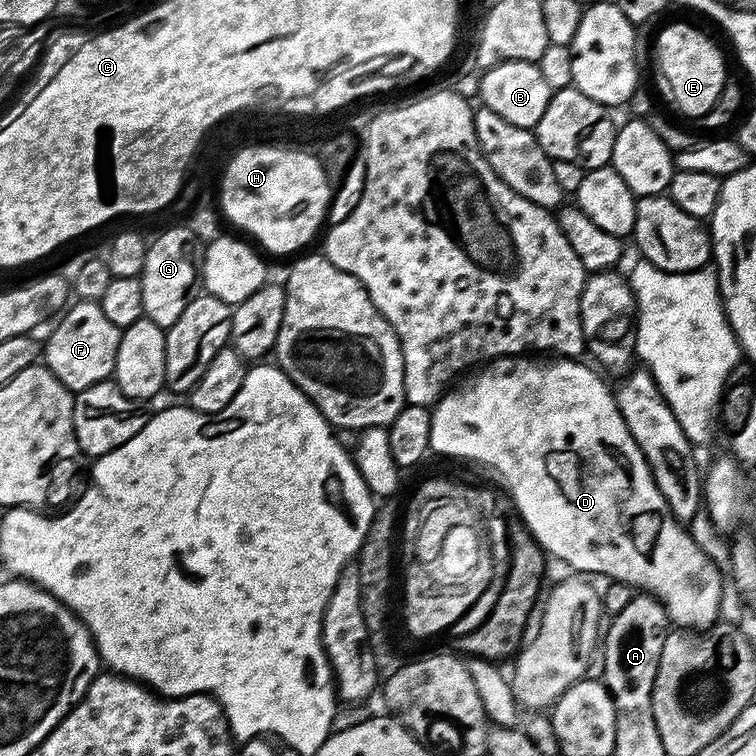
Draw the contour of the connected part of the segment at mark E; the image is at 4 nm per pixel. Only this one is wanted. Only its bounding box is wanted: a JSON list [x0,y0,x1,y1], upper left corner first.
[656,24,730,118]

